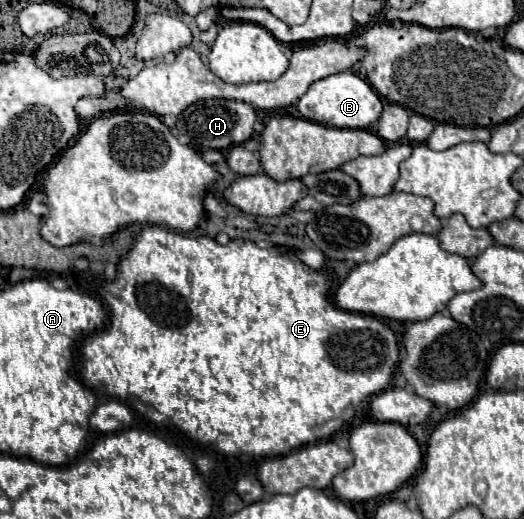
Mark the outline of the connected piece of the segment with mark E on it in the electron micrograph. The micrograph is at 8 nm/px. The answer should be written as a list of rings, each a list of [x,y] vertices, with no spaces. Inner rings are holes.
[[[145,226],[145,228],[141,230],[141,234],[137,236],[133,250],[121,260],[121,264],[119,264],[119,272],[117,272],[117,276],[113,278],[113,282],[107,282],[105,286],[99,288],[99,296],[101,296],[103,300],[107,300],[107,308],[109,308],[109,324],[107,324],[105,330],[95,332],[91,338],[87,338],[87,340],[83,342],[83,346],[81,346],[81,378],[83,378],[83,382],[85,382],[87,386],[97,388],[97,390],[103,390],[103,392],[107,392],[107,394],[111,394],[111,396],[117,396],[117,400],[121,400],[121,402],[127,402],[127,406],[131,406],[135,412],[143,414],[143,416],[149,418],[151,422],[177,426],[179,430],[187,432],[189,438],[197,440],[197,442],[203,444],[203,446],[211,446],[211,448],[217,450],[217,452],[223,452],[223,454],[235,454],[235,452],[241,452],[241,454],[247,454],[247,456],[253,456],[253,458],[285,456],[285,452],[293,452],[293,450],[297,450],[297,448],[301,448],[301,446],[305,446],[305,444],[315,444],[317,440],[329,439],[335,432],[340,430],[345,424],[349,423],[353,416],[355,416],[355,412],[361,408],[361,404],[363,404],[367,398],[375,396],[377,392],[383,392],[383,390],[391,388],[391,376],[393,376],[393,372],[397,370],[399,360],[401,360],[401,356],[399,356],[399,340],[397,340],[395,332],[393,332],[387,324],[383,324],[383,322],[381,322],[379,318],[375,318],[375,316],[353,314],[353,312],[345,312],[345,310],[337,308],[333,302],[329,302],[329,290],[331,290],[331,280],[329,280],[323,272],[317,272],[317,270],[305,266],[305,264],[297,258],[295,252],[287,252],[287,254],[283,254],[283,252],[279,252],[277,248],[259,248],[259,246],[257,246],[255,242],[251,242],[251,240],[231,240],[229,244],[221,246],[221,244],[217,244],[217,242],[215,242],[213,238],[209,238],[209,236],[187,238],[187,236],[181,236],[181,234],[169,232],[169,230],[159,228],[159,226]]]

